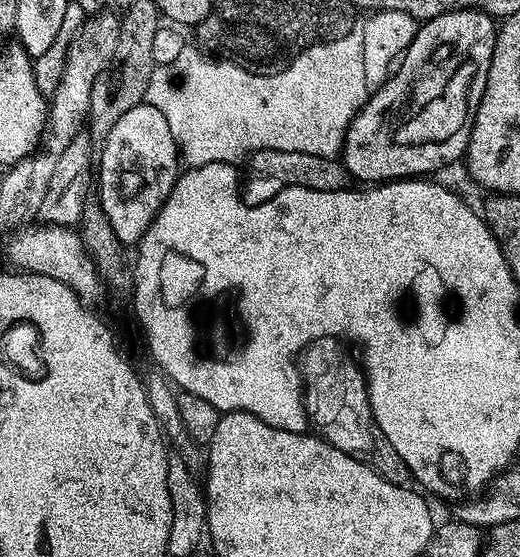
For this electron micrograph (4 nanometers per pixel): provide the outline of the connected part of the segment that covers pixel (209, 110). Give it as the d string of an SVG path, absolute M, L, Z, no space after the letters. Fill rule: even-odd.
M353 28L349 38L339 38L308 46L284 63L285 70L274 69L272 72L254 72L236 66L234 62L187 48L179 52L171 64L154 69L145 97L148 105L163 112L180 161L189 168L212 162L233 164L238 161L236 158L244 159L257 150L311 152L311 156L331 158L340 151L349 122L360 112L371 93L363 76L363 32Z

